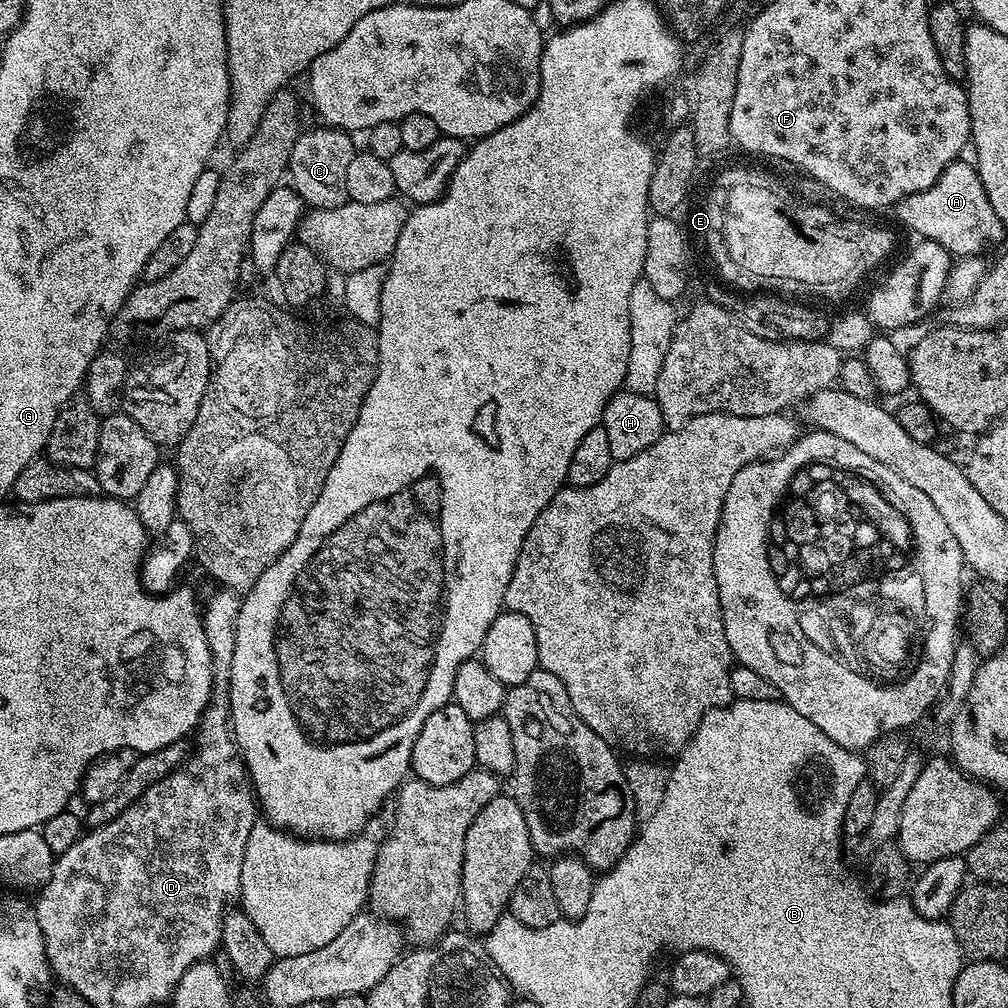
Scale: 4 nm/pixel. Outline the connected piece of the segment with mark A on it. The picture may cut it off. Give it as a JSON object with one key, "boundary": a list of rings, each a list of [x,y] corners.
{"boundary":[[[957,158],[926,190],[918,194],[910,194],[906,199],[895,205],[894,213],[912,232],[917,232],[917,237],[933,240],[943,246],[953,257],[963,258],[965,256],[980,256],[984,254],[991,244],[996,244],[1003,238],[1006,226],[994,214],[994,206],[990,206],[990,198],[986,198],[986,190],[982,186],[982,178],[976,172],[975,163],[964,161],[964,158]]]}

